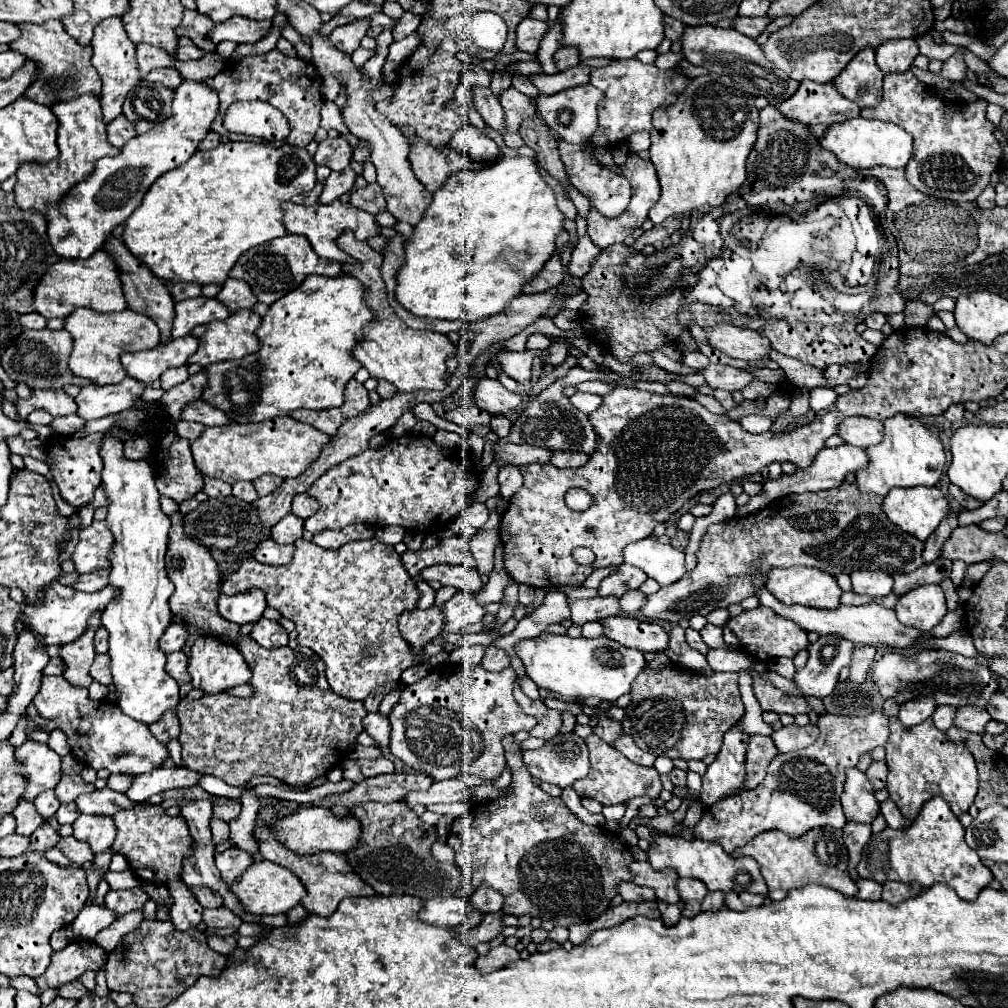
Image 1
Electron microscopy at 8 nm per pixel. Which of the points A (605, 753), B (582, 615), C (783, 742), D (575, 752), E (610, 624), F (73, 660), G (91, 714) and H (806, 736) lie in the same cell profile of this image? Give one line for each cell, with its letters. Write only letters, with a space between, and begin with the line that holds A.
A
B
C H
D
E
F
G

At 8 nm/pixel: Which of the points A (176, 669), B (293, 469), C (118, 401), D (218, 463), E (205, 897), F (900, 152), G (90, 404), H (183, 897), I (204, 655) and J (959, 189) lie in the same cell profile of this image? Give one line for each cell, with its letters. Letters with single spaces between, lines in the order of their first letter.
A
B D
C G
E
F
H
I
J

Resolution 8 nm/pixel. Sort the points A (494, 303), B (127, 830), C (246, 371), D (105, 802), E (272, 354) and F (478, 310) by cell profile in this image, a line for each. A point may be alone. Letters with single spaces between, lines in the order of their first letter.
A F
B
C E
D

